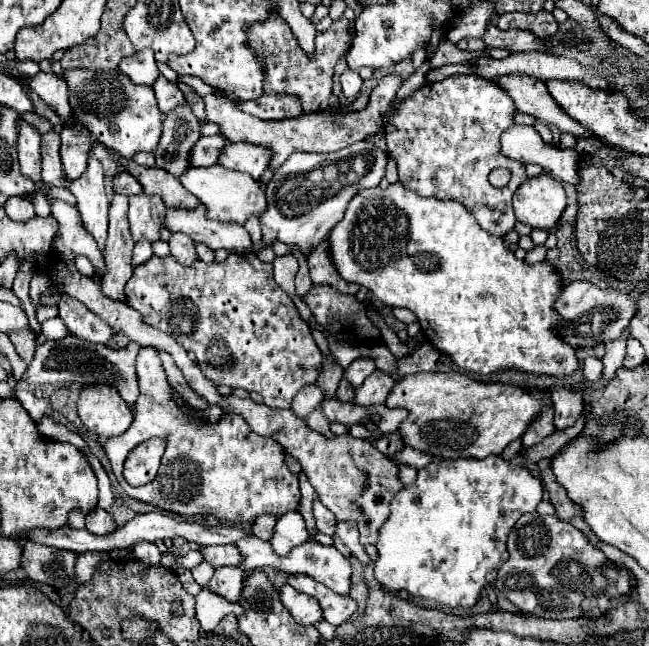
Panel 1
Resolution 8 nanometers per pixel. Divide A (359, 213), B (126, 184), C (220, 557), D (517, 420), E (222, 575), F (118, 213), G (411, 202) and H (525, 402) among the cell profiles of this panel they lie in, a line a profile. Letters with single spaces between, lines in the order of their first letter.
A G
B
C
D H
E
F

